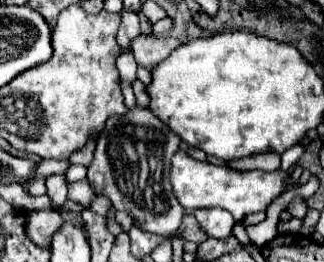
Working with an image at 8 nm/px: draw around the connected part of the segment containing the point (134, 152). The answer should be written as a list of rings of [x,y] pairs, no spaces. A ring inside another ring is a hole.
[[[135,106],[123,116],[113,116],[107,120],[97,140],[95,158],[87,168],[89,186],[95,194],[109,198],[115,210],[127,212],[139,228],[173,236],[185,216],[185,208],[179,204],[169,180],[171,156],[179,150],[179,142],[181,138],[151,110]]]

